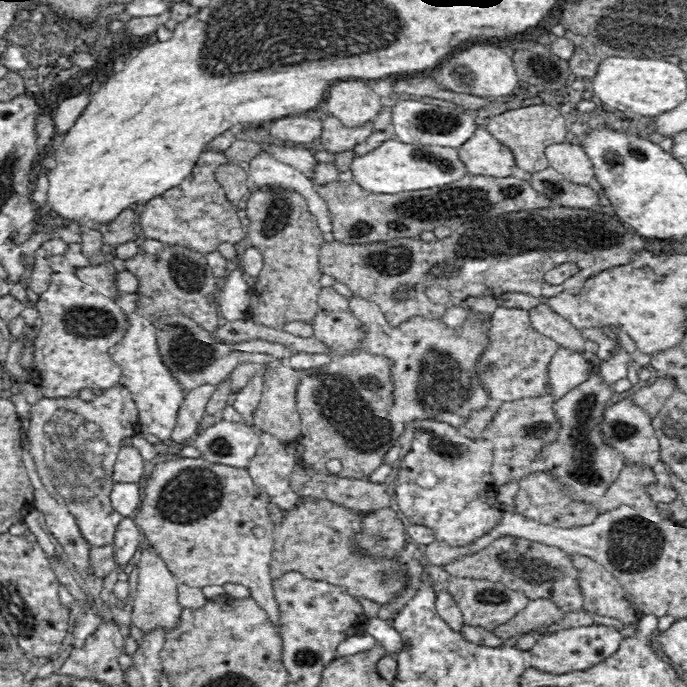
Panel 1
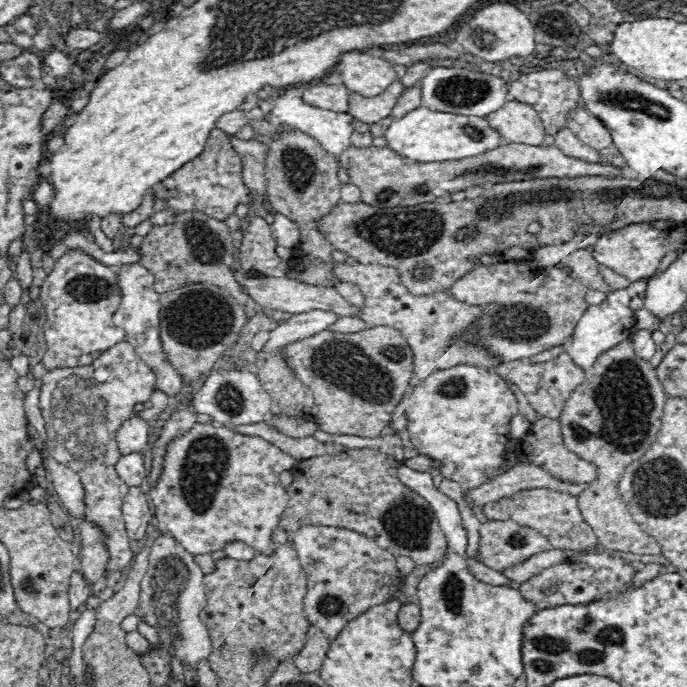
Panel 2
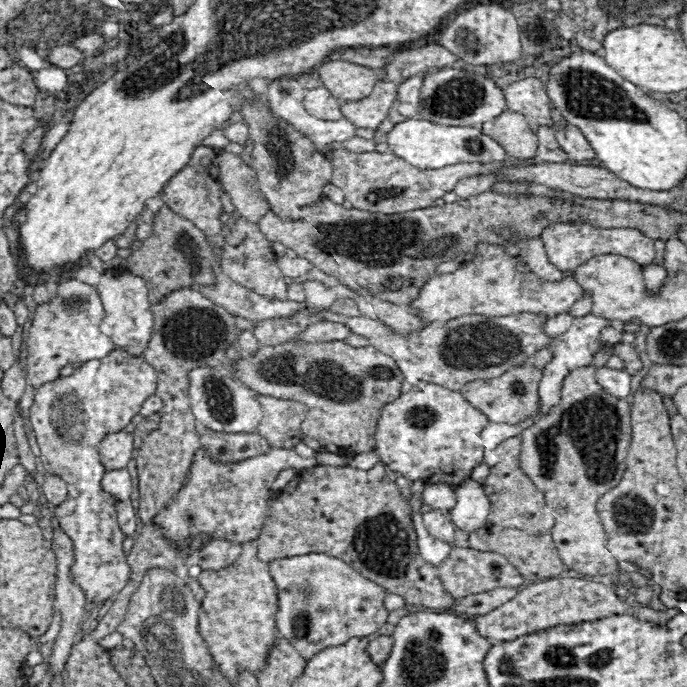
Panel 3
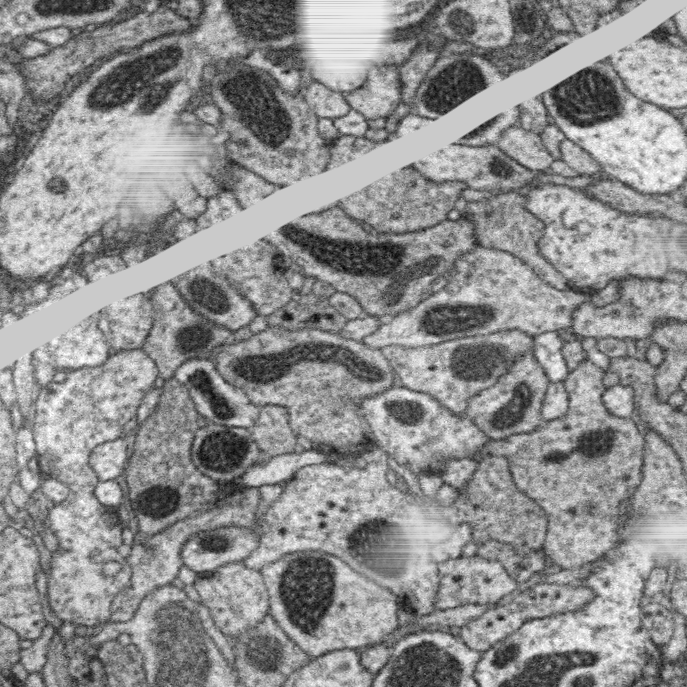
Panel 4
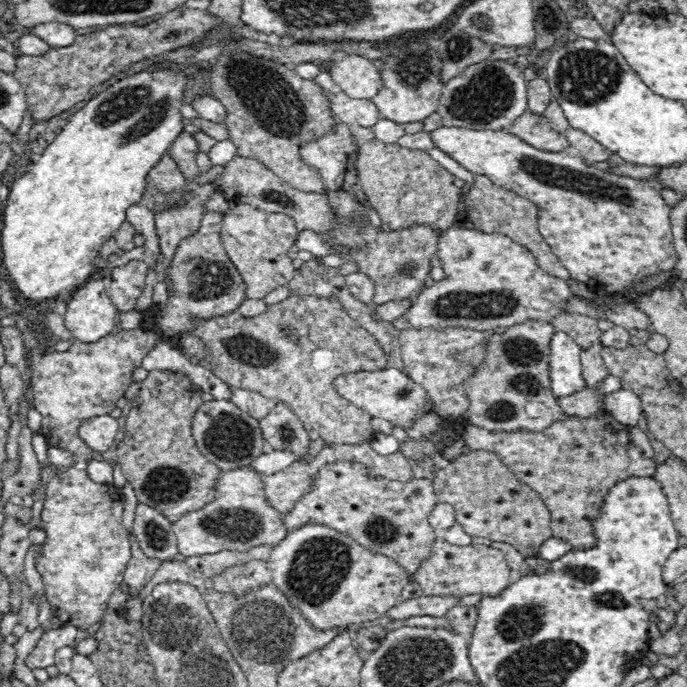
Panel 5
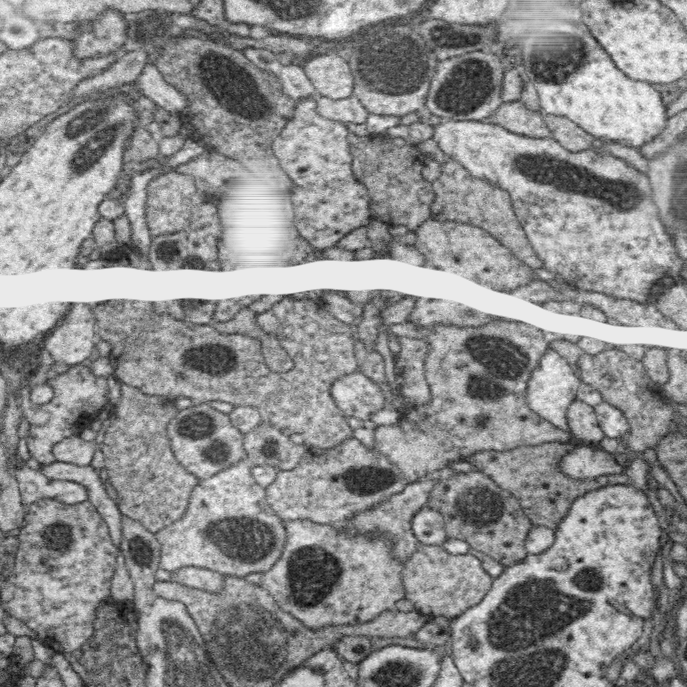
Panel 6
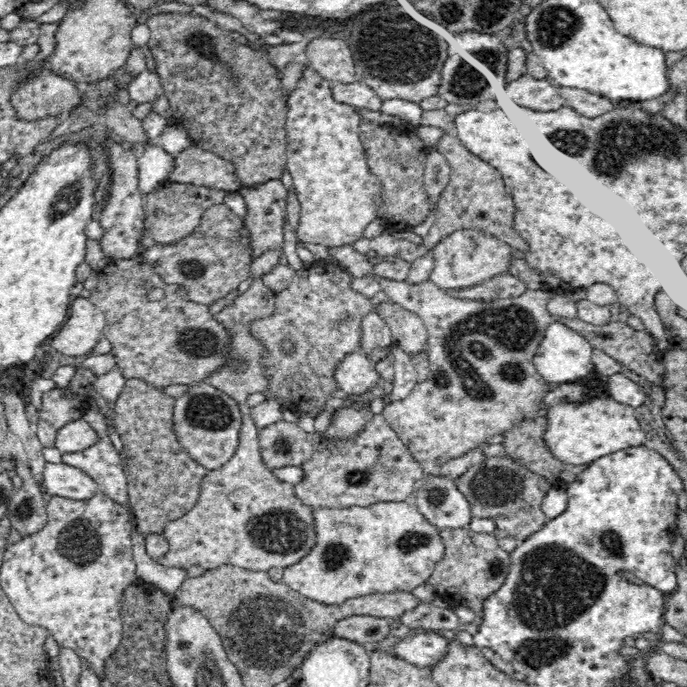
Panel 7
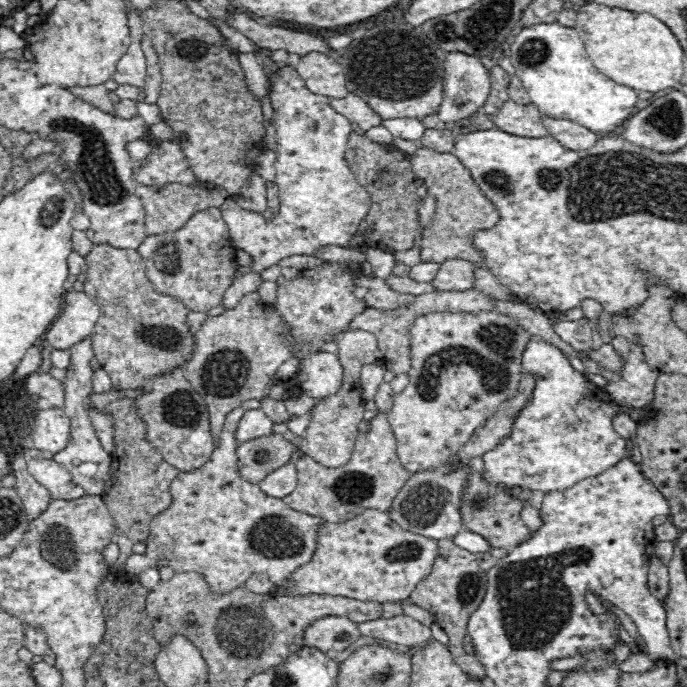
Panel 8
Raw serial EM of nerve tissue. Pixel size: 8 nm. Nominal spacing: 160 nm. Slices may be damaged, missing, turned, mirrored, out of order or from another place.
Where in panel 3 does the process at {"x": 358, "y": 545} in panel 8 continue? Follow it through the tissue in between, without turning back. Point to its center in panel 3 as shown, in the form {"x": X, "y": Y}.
{"x": 322, "y": 603}

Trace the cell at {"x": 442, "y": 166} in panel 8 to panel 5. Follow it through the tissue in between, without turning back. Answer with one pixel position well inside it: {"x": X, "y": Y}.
{"x": 489, "y": 208}

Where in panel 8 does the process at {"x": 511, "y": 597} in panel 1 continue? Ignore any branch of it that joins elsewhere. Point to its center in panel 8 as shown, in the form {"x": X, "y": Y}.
{"x": 458, "y": 585}

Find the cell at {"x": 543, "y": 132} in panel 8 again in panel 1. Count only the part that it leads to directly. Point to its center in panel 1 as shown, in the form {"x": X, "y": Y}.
{"x": 483, "y": 156}

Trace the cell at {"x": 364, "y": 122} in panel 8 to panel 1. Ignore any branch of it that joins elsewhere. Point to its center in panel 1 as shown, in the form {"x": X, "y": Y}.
{"x": 305, "y": 129}

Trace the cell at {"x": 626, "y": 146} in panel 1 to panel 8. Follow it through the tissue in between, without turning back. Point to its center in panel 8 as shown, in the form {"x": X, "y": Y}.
{"x": 556, "y": 73}

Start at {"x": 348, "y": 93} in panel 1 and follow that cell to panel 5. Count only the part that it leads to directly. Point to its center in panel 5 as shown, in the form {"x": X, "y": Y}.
{"x": 357, "y": 77}

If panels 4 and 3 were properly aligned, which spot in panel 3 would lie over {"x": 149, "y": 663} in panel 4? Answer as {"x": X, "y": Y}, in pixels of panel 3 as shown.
{"x": 150, "y": 660}

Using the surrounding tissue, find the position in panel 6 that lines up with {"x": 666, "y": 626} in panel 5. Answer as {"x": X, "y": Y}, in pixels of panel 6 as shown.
{"x": 657, "y": 630}

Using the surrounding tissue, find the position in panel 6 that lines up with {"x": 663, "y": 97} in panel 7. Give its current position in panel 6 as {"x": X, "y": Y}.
{"x": 644, "y": 130}

